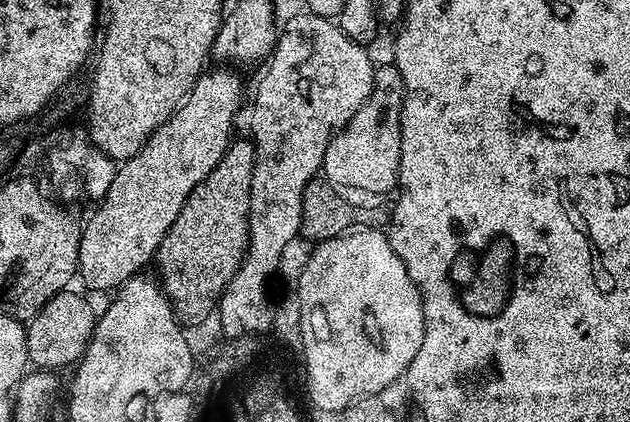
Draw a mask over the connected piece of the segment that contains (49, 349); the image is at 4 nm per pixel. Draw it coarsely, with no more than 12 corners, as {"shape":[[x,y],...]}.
{"shape":[[74,290],[57,292],[28,321],[37,370],[76,365],[95,311]]}

